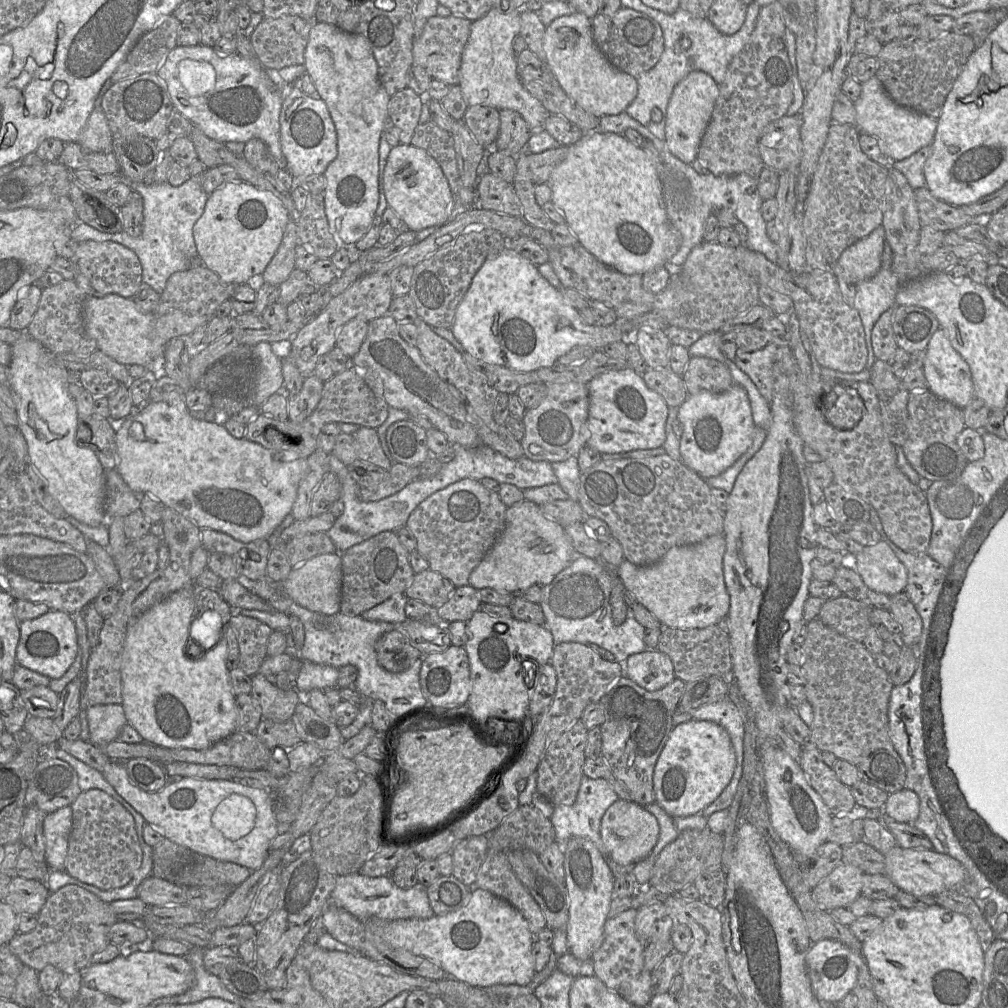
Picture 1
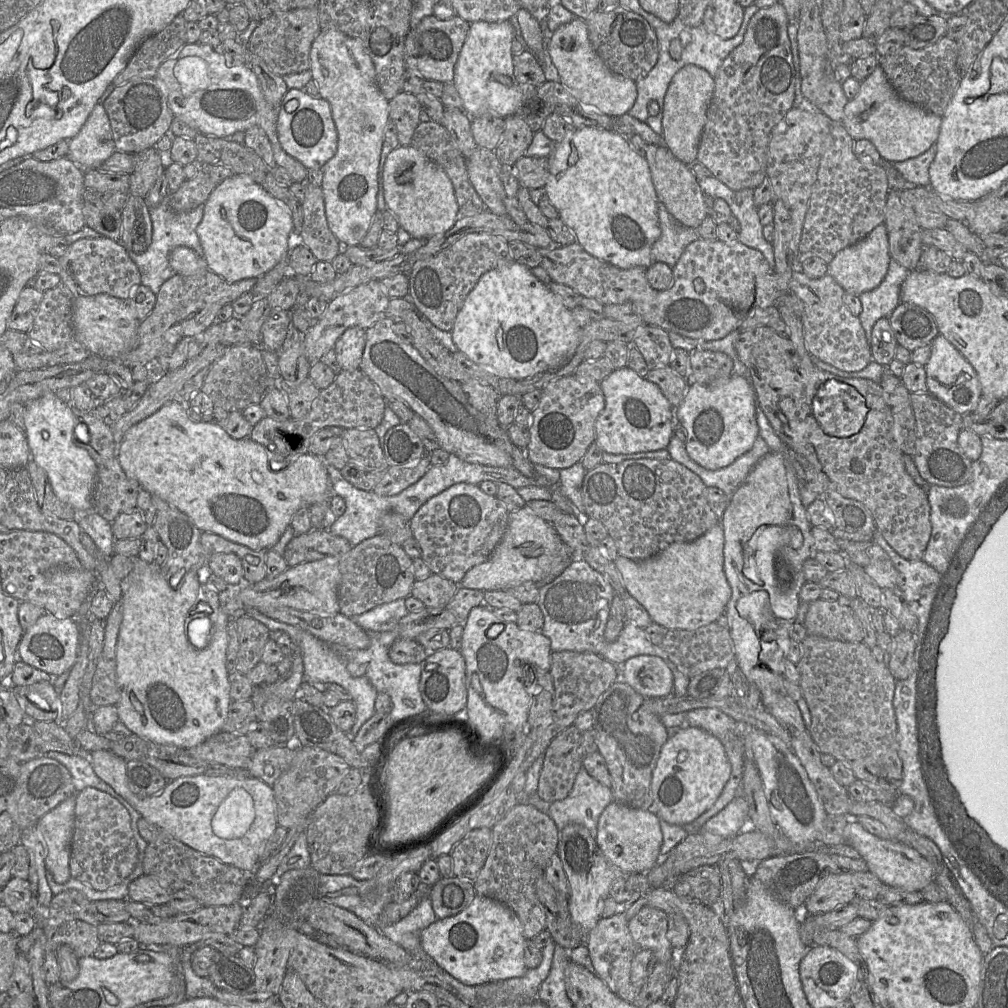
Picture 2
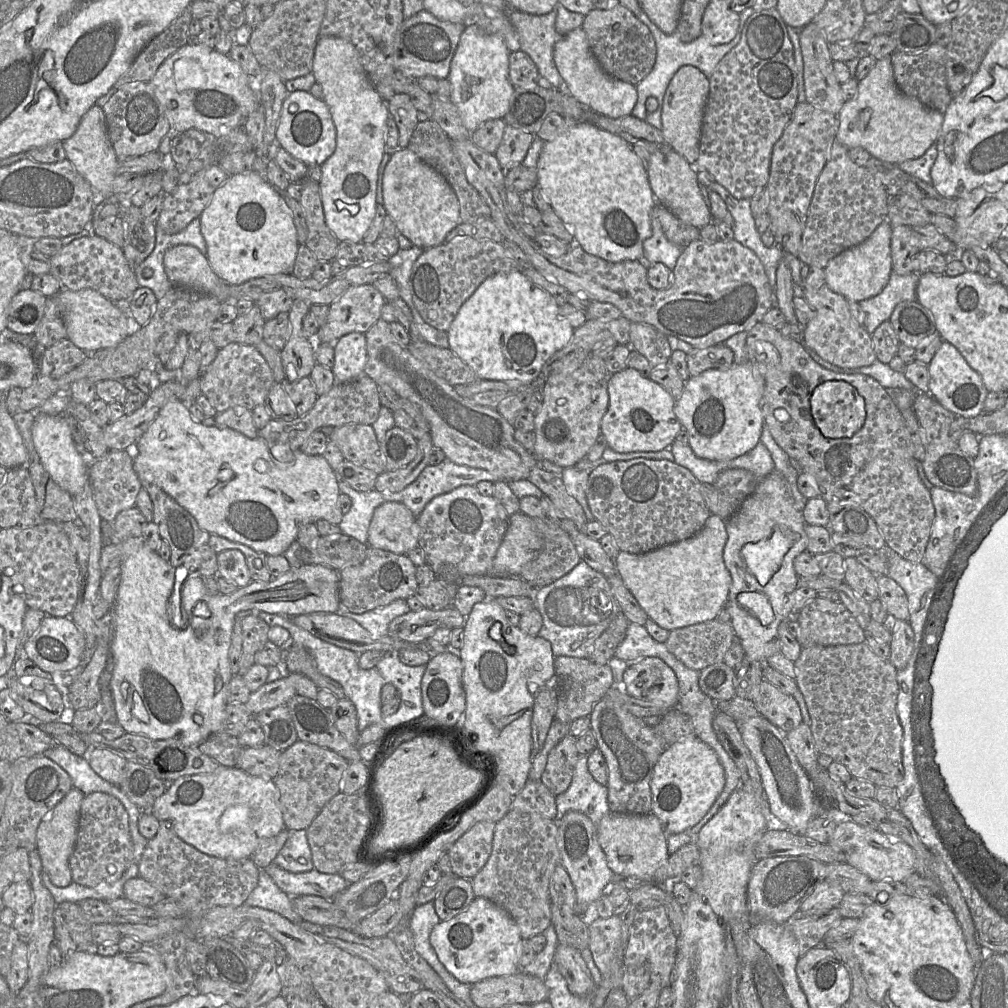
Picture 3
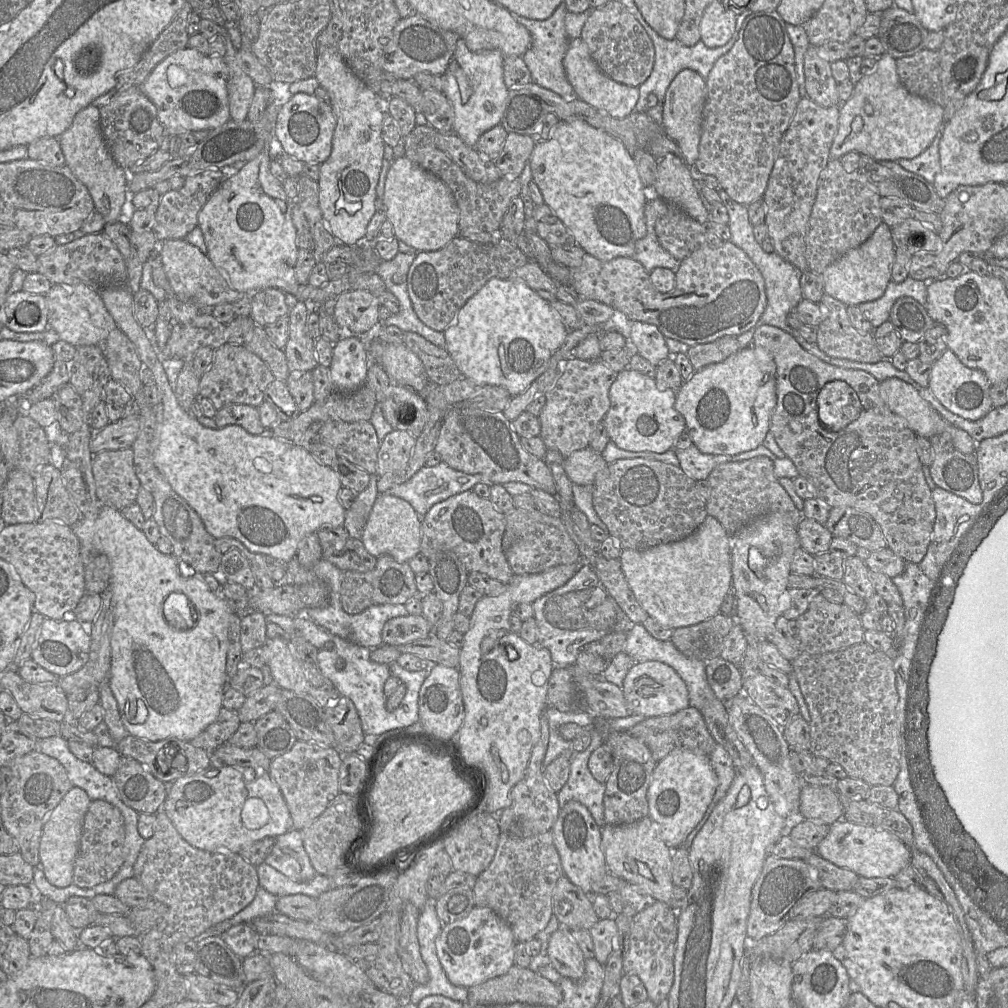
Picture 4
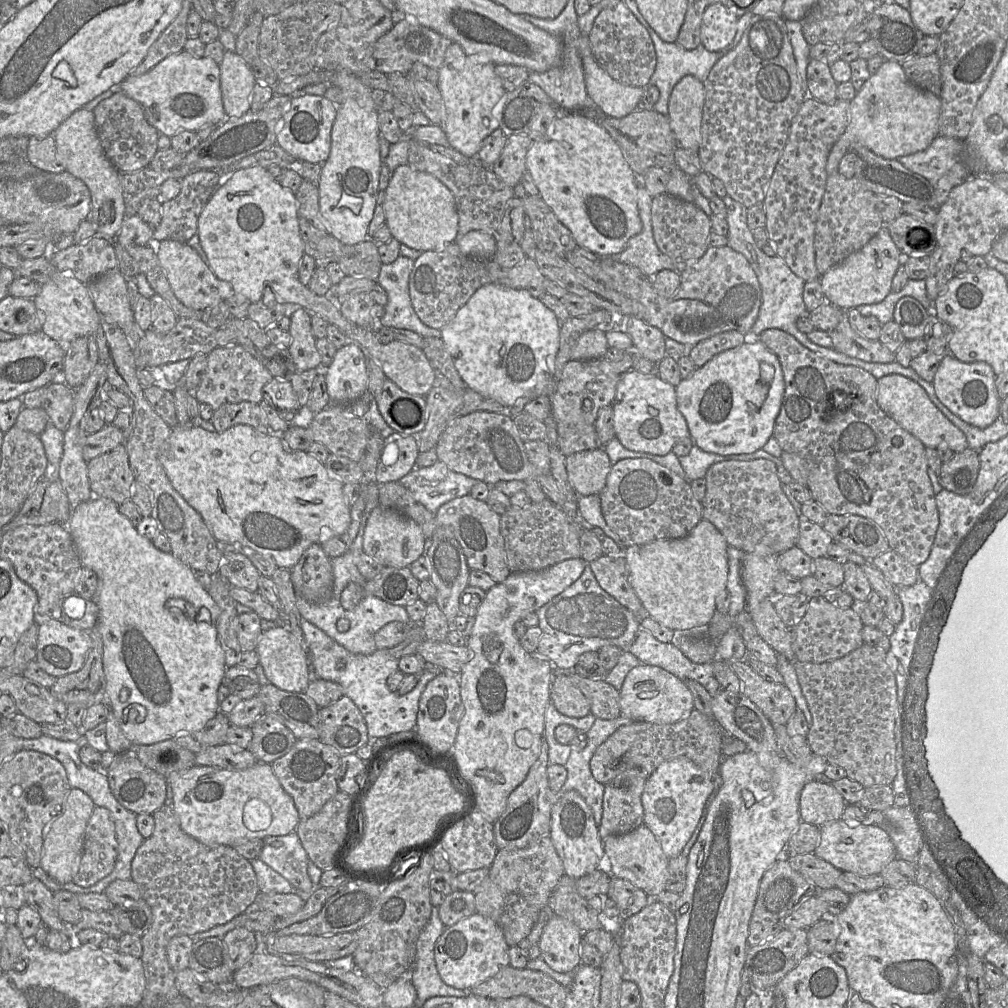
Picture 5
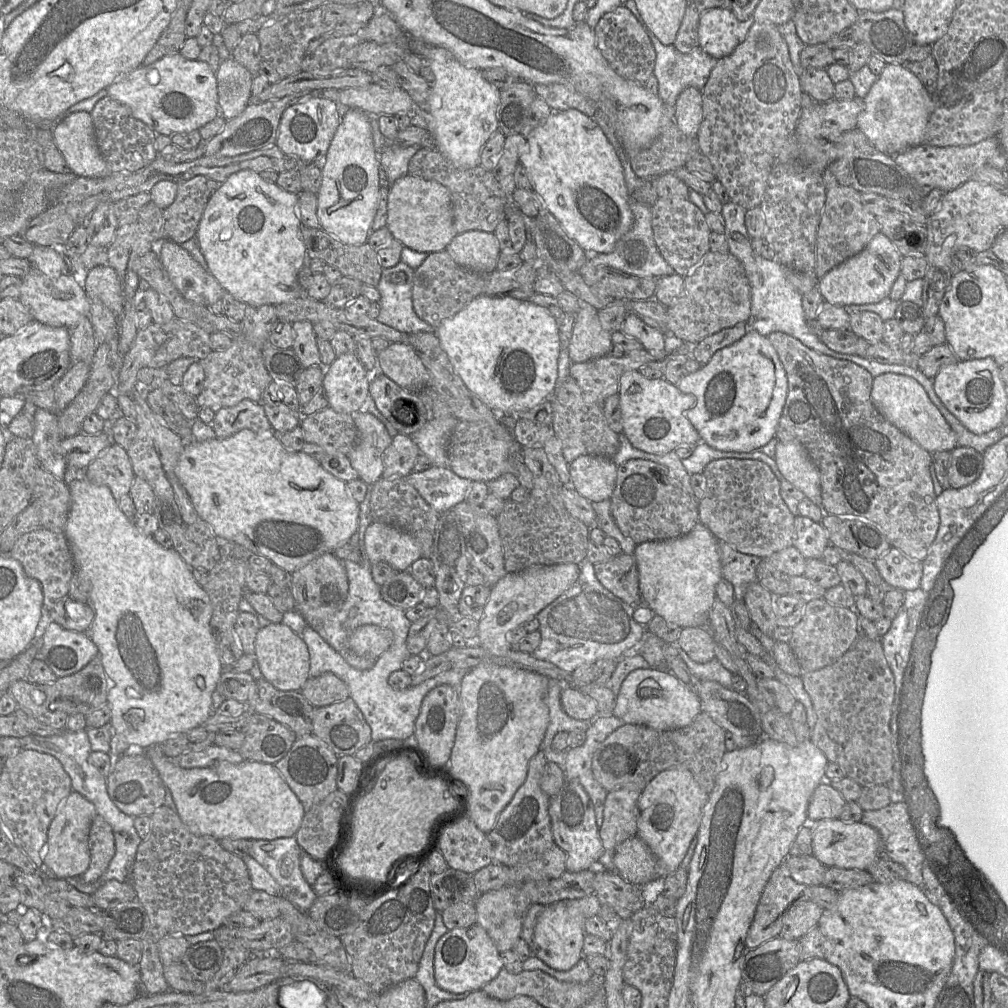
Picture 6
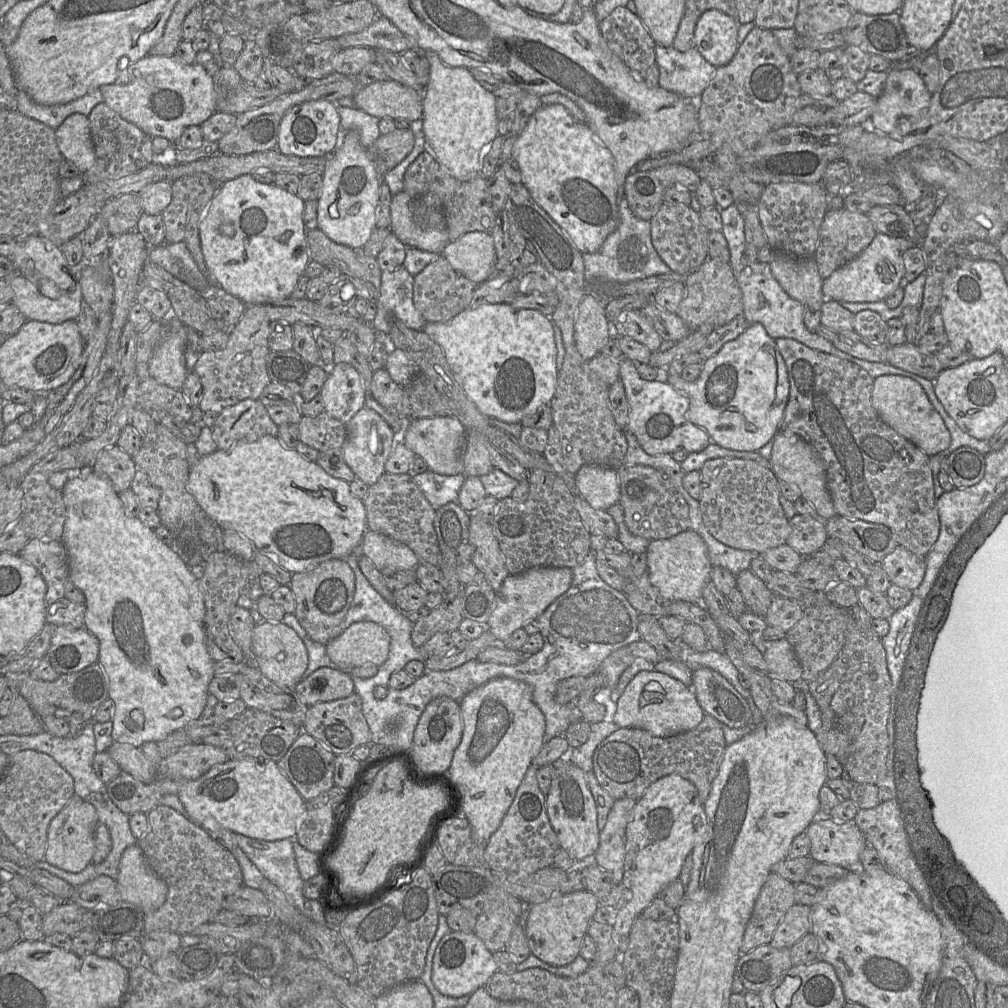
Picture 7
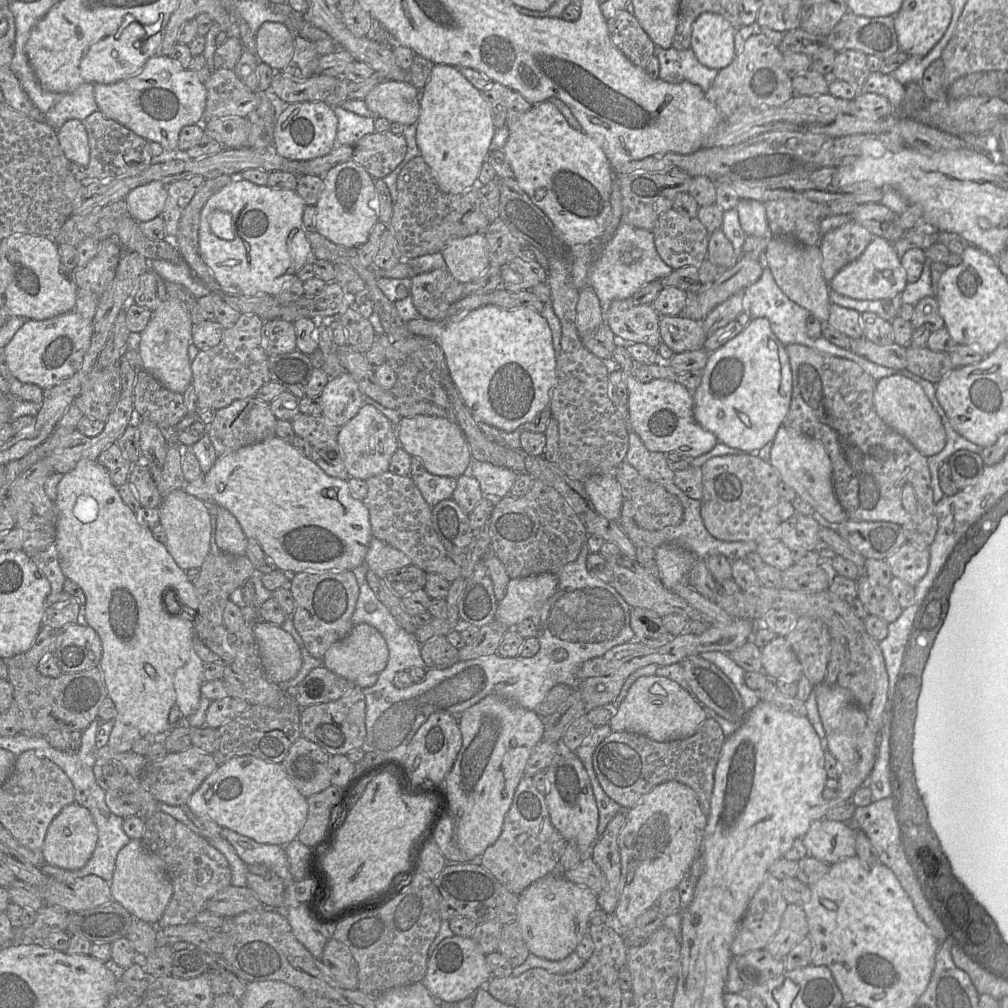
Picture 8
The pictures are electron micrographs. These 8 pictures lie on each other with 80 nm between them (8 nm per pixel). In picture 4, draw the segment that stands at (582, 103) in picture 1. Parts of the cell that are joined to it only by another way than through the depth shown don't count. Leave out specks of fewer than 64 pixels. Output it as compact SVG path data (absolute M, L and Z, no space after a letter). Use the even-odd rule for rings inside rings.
M581 37L570 40L567 52L563 58L563 66L567 79L578 99L613 118L622 119L634 111L639 99L638 87L625 85L608 77L597 66L590 54L588 45Z

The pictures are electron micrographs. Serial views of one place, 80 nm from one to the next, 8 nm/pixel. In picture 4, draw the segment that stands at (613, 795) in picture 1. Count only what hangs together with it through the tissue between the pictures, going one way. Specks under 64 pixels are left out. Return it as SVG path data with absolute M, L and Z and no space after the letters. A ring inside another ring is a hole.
M592 729L592 741L583 752L572 752L570 775L567 783L557 793L559 806L575 800L583 804L591 813L596 824L602 828L604 821L605 783L598 782L591 774L588 761L591 754L603 744L603 738Z

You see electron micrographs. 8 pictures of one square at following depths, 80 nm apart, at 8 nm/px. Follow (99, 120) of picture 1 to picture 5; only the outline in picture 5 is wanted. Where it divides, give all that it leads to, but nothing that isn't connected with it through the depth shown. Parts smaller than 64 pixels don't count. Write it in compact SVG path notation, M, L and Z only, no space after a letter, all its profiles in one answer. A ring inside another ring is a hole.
M79 109L52 133L65 170L83 181L90 190L92 209L88 219L97 229L96 237L115 240L125 220L125 194L120 172L106 156L98 137L93 111Z

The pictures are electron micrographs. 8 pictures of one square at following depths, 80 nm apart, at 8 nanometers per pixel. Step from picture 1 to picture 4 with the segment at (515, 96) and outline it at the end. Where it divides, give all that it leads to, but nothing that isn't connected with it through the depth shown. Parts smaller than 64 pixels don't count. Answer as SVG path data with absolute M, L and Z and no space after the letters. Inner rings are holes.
M459 38L444 77L444 94L454 110L453 132L475 147L485 131L501 123L509 89L504 83L504 55L498 50L470 51Z

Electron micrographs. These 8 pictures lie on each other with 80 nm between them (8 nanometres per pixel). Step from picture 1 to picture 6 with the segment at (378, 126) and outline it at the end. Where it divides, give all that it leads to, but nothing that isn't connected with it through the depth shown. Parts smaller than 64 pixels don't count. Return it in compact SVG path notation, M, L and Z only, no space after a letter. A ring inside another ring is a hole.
M350 108L335 132L322 169L322 183L317 194L317 216L325 232L347 245L367 243L379 203L380 166L369 115Z

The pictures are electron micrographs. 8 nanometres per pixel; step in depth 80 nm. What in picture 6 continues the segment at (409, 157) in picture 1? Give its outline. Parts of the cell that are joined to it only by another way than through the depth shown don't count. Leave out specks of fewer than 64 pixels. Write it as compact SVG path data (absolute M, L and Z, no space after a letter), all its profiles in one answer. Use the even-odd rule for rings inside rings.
M410 174L397 179L389 189L387 227L394 239L417 252L446 250L457 235L449 189L436 181Z

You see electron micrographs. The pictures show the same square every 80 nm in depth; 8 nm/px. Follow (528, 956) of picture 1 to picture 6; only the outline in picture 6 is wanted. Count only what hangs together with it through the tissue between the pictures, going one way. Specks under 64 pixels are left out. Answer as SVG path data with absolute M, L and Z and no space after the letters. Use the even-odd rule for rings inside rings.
M478 923L448 930L437 942L434 954L436 984L443 990L468 995L493 980L504 968L500 952L486 930Z

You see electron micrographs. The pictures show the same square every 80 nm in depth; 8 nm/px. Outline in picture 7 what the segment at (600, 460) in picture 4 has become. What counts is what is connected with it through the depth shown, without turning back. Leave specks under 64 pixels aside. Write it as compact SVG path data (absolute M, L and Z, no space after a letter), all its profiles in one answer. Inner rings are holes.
M583 465L574 475L575 491L593 508L606 511L619 503L620 484L617 470L601 465Z

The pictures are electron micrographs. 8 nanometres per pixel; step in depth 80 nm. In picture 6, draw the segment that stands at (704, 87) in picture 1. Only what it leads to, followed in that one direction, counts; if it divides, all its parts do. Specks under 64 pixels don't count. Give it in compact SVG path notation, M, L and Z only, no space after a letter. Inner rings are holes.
M694 87L684 89L674 107L674 119L678 129L695 139L702 121L702 92Z

